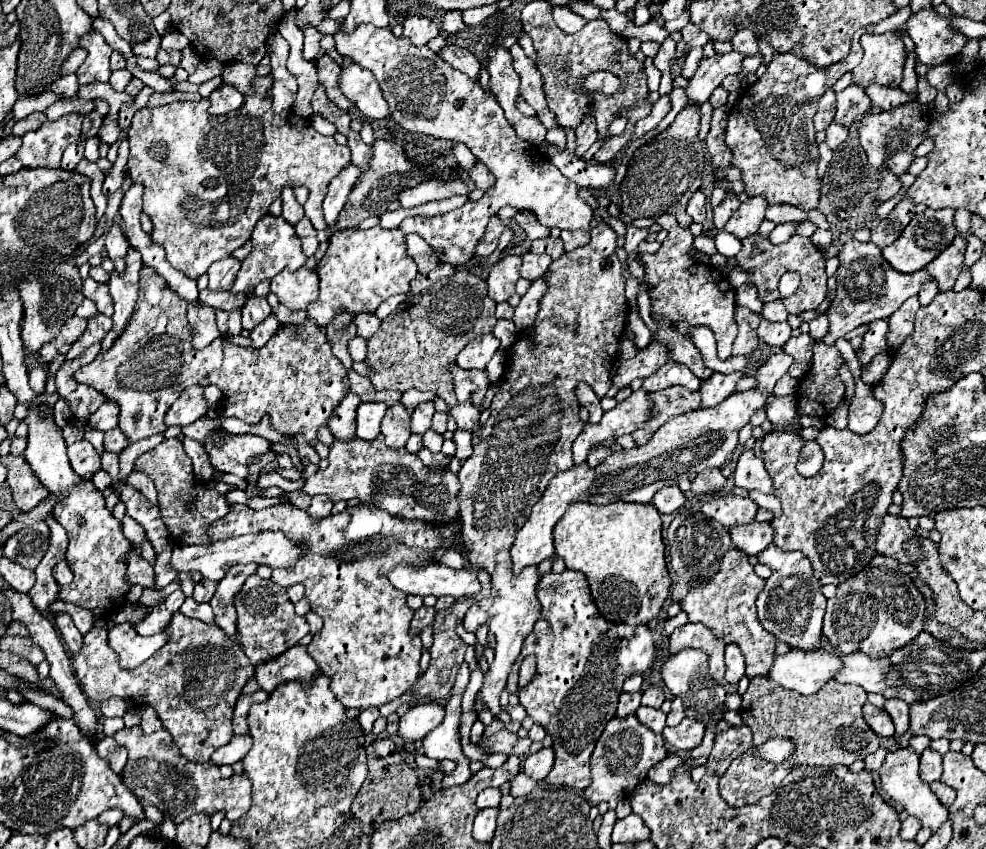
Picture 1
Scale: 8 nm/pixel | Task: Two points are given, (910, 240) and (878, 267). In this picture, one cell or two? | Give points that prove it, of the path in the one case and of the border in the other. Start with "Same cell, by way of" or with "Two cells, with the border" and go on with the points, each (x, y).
Two cells, with the border (881, 249), (882, 256), (896, 272), (911, 274), (912, 272), (925, 269)

